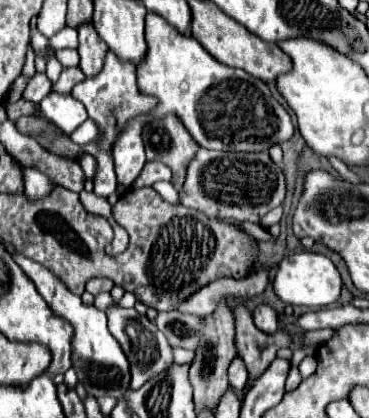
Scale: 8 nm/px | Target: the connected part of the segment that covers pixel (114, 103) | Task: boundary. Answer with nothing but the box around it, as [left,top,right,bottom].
[36,50,159,196]

